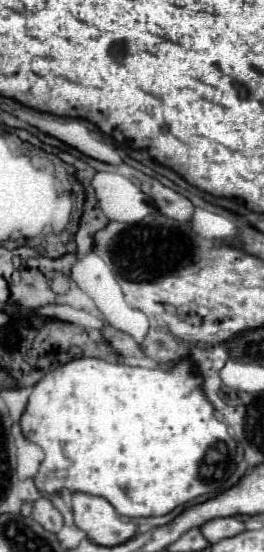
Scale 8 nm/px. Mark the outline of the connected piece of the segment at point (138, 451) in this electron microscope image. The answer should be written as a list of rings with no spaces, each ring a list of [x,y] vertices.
[[[99,358],[71,360],[63,366],[47,372],[35,384],[31,398],[29,398],[29,406],[27,406],[25,414],[21,416],[21,432],[29,442],[41,446],[45,452],[45,460],[39,468],[39,474],[35,476],[35,484],[41,492],[51,494],[51,492],[59,492],[61,488],[67,488],[69,492],[85,492],[85,494],[101,496],[101,498],[107,498],[121,516],[129,516],[129,518],[163,516],[163,514],[169,514],[171,510],[175,510],[177,506],[191,502],[193,498],[197,498],[201,494],[207,494],[213,490],[219,492],[235,470],[235,440],[229,436],[227,424],[223,424],[215,418],[215,406],[211,404],[211,400],[203,392],[203,378],[193,372],[193,360],[191,358],[181,358],[175,364],[171,364],[167,370],[163,370],[163,368],[159,368],[159,370],[133,368],[133,366],[125,366],[119,362],[117,364],[105,362]]]

